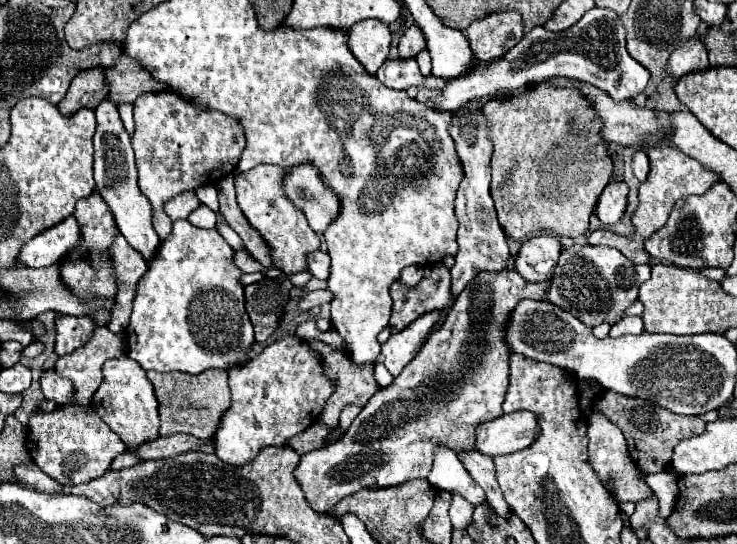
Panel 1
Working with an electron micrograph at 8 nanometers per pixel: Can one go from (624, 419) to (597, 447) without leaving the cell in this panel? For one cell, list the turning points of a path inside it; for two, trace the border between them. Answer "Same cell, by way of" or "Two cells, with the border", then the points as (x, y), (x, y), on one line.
Two cells, with the border (592, 409), (601, 411), (602, 414), (605, 414), (622, 430), (630, 456), (640, 472)

